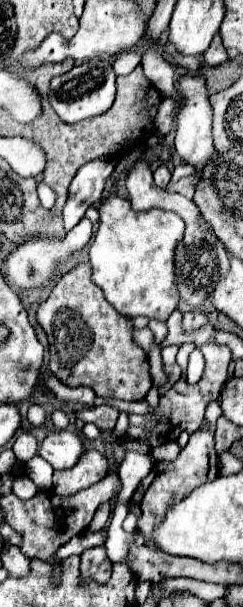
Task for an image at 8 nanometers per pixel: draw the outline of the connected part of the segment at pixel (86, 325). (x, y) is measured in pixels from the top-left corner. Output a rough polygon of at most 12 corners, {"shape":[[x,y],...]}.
{"shape":[[81,263],[37,321],[67,387],[141,401],[147,353]]}

